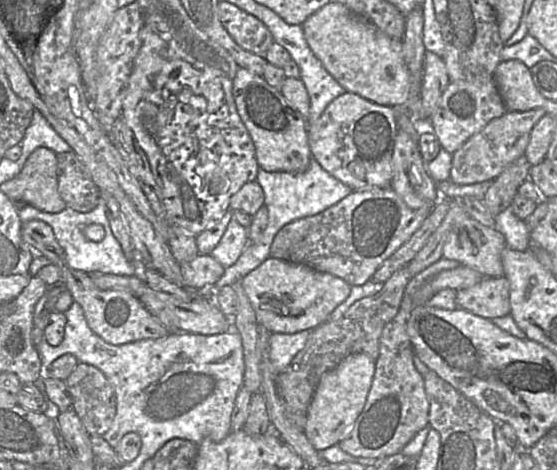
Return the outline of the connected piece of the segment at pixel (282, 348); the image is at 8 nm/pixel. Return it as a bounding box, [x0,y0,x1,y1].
[269,330,313,373]

